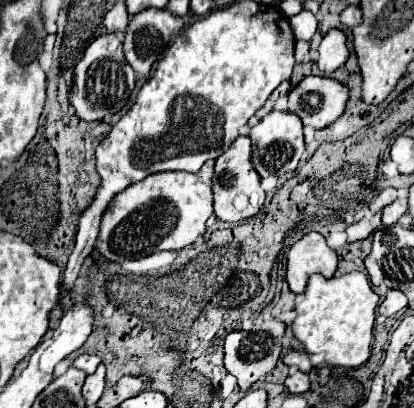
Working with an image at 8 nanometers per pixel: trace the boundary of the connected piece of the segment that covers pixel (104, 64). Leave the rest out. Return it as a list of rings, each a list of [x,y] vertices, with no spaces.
[[[104,33],[98,35],[84,51],[84,57],[74,67],[74,83],[70,93],[70,103],[78,115],[78,119],[94,123],[102,121],[106,115],[118,113],[122,107],[128,105],[134,85],[136,85],[136,73],[128,65],[122,53],[124,33]]]

